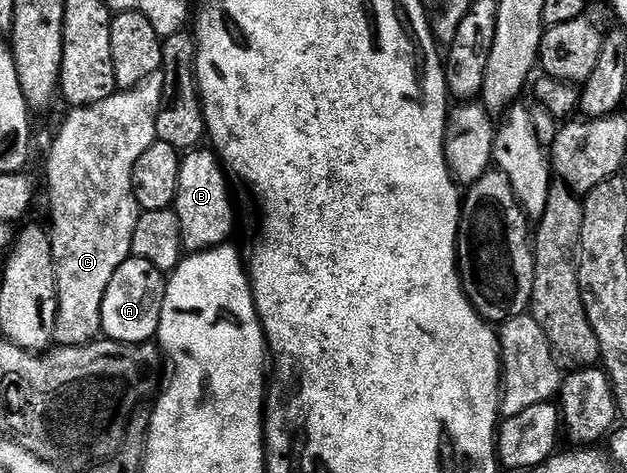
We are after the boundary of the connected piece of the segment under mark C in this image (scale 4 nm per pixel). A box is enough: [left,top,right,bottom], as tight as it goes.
[45,73,164,345]

